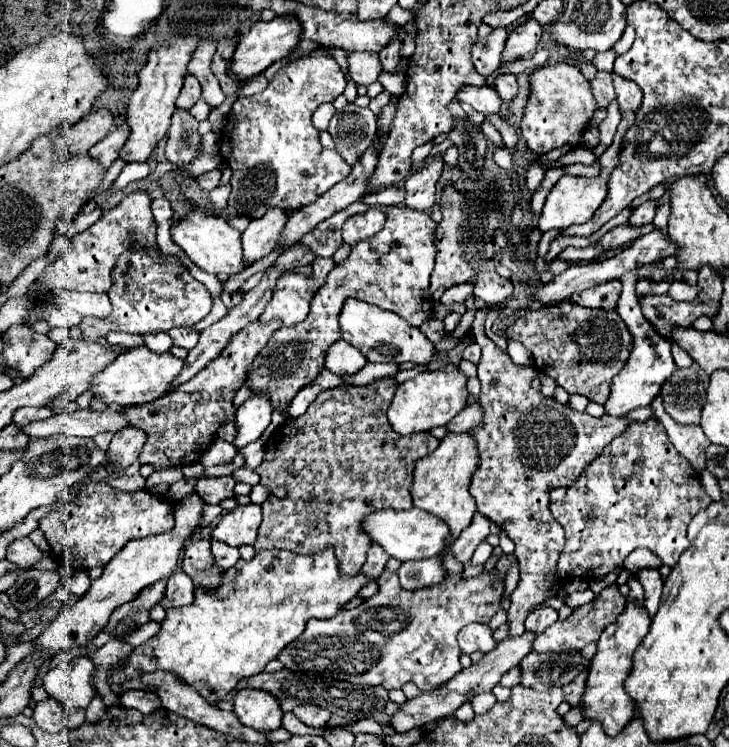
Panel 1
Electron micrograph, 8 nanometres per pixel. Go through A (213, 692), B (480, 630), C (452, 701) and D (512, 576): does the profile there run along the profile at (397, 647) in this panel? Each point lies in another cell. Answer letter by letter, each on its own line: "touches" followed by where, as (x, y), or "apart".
A: touches (304, 629)
B: touches (463, 627)
C: touches (450, 677)
D: touches (504, 589)

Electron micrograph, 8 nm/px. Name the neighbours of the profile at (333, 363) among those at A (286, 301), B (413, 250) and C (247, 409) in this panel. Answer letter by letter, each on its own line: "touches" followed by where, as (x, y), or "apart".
A: apart
B: touches (327, 350)
C: apart

